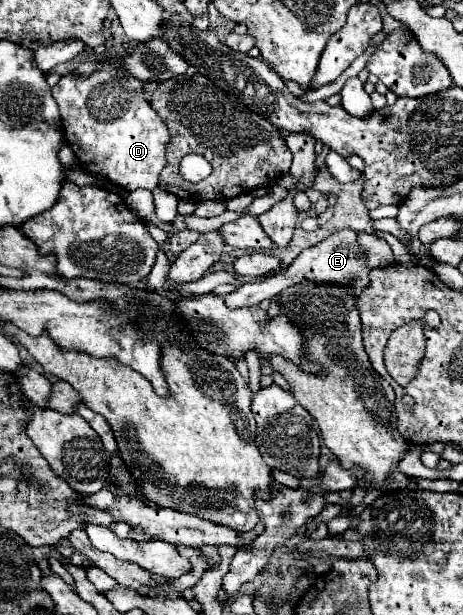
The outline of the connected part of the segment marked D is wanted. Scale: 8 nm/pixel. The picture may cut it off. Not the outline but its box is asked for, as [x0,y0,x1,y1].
[52,61,170,191]

